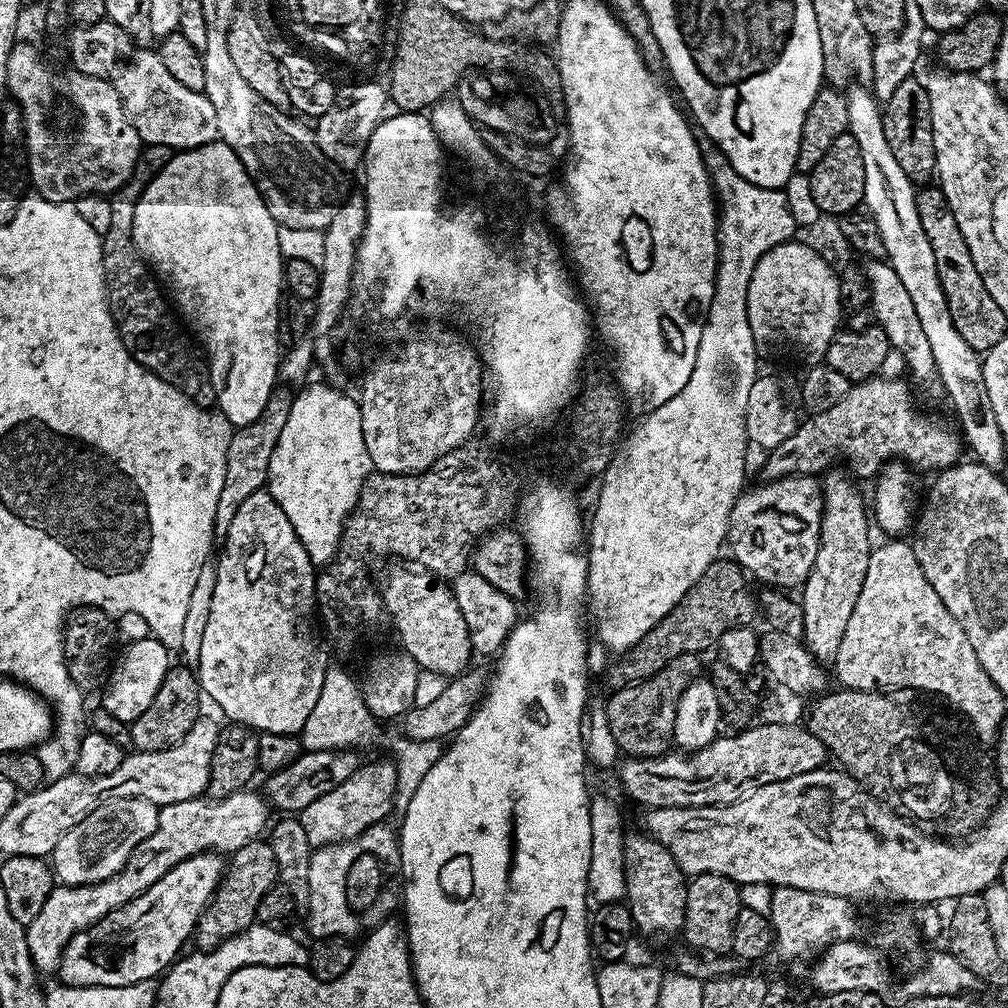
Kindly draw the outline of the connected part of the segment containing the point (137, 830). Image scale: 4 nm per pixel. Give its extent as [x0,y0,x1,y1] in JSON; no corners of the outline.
[50,800,160,884]

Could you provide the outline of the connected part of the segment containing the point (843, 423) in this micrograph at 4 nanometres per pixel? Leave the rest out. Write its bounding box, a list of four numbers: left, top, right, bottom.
[764,374,962,481]

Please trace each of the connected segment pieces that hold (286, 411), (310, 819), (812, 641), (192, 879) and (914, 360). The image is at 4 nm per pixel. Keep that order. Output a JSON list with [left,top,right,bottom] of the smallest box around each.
[[214,386,294,542],[298,762,397,846],[798,471,874,665],[58,852,226,988],[866,262,936,388]]

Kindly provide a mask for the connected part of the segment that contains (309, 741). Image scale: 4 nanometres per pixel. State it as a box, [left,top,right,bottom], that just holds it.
[300,666,377,752]

